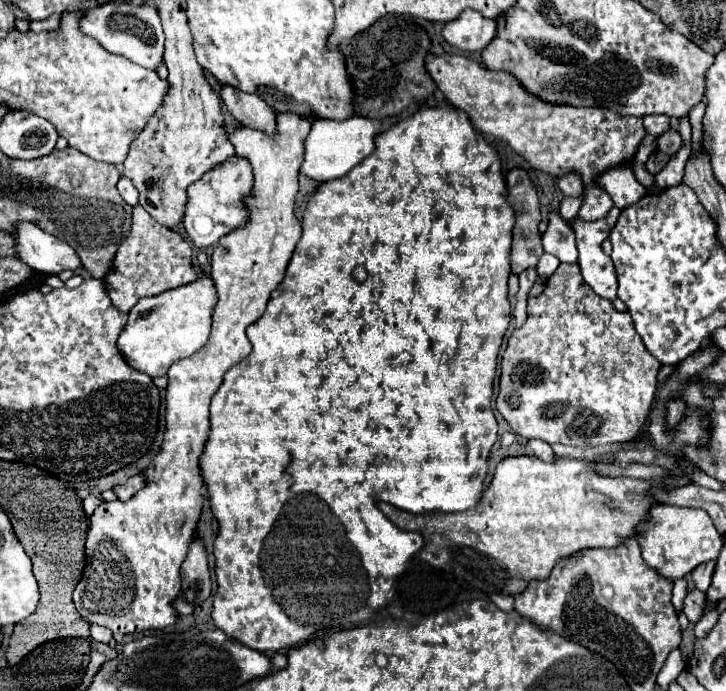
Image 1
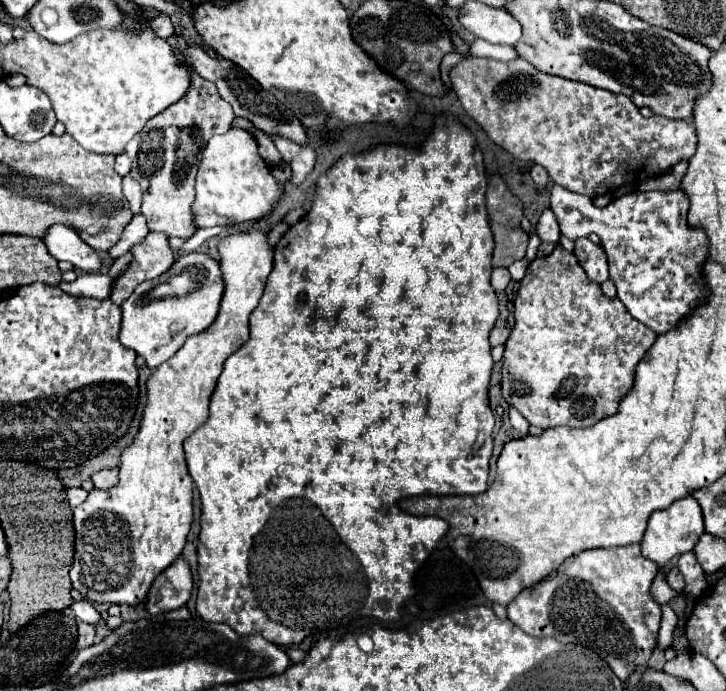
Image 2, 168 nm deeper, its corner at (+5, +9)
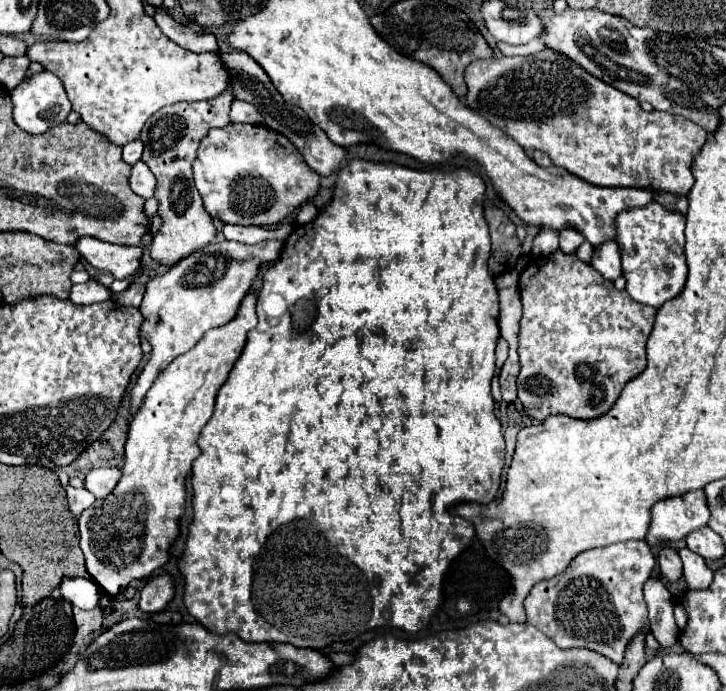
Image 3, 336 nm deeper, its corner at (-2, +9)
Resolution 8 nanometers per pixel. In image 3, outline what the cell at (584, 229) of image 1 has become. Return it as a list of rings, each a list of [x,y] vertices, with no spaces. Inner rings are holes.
[[[605,242],[603,246],[599,246],[599,250],[593,250],[591,266],[597,272],[601,272],[601,276],[607,280],[619,278],[621,276],[621,256],[619,256],[617,242]]]

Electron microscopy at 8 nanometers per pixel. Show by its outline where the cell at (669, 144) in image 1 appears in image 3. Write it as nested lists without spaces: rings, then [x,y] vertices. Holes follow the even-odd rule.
[[[541,50],[539,54],[535,56],[527,56],[527,58],[521,58],[521,56],[513,56],[513,58],[507,58],[507,56],[493,56],[493,58],[487,58],[487,60],[475,60],[467,66],[465,70],[465,84],[469,88],[467,92],[467,104],[477,110],[481,116],[485,116],[493,126],[501,128],[507,136],[511,136],[517,144],[521,144],[521,148],[531,154],[535,150],[541,150],[545,154],[549,154],[549,158],[553,160],[555,166],[559,168],[565,168],[567,172],[575,174],[577,178],[585,178],[585,182],[591,182],[595,186],[631,186],[631,188],[647,188],[647,190],[667,190],[667,192],[673,192],[673,194],[689,194],[691,186],[693,186],[693,174],[691,174],[691,164],[693,164],[693,158],[695,154],[701,150],[701,146],[705,144],[707,140],[707,130],[703,130],[701,126],[693,124],[691,120],[683,118],[683,116],[673,116],[673,114],[667,114],[667,112],[659,112],[659,110],[653,110],[653,112],[643,112],[639,102],[627,94],[623,94],[621,90],[601,82],[599,78],[587,74],[583,68],[579,68],[575,62],[571,62],[569,58],[553,52],[553,50]]]

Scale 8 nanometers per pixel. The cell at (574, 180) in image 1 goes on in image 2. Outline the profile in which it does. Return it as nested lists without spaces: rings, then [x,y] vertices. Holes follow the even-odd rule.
[[[554,186],[550,210],[564,238],[578,240],[592,232],[600,236],[610,262],[610,280],[616,284],[620,302],[656,334],[672,330],[684,318],[684,312],[688,314],[708,296],[700,270],[708,256],[708,238],[702,230],[688,228],[688,198],[682,190],[630,192],[614,198],[608,208],[596,208],[588,196]]]

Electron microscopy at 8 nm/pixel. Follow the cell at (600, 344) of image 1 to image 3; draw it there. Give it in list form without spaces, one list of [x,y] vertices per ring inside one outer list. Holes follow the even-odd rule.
[[[557,250],[555,254],[549,254],[547,258],[533,258],[527,268],[521,272],[519,276],[519,292],[521,292],[521,300],[523,300],[523,318],[521,318],[521,330],[519,330],[519,378],[517,378],[517,390],[519,390],[519,402],[523,404],[525,412],[533,418],[533,420],[545,420],[551,414],[565,414],[577,420],[591,420],[591,418],[599,418],[603,416],[619,398],[623,386],[637,378],[643,370],[645,370],[645,344],[647,338],[655,326],[655,310],[651,306],[643,306],[635,300],[631,300],[631,296],[623,290],[615,290],[611,280],[605,280],[591,264],[581,262],[575,254],[563,254],[561,250]]]

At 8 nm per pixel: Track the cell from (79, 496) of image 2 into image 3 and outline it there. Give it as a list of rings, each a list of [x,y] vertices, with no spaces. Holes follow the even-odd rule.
[[[67,486],[65,492],[67,492],[67,498],[69,498],[69,508],[73,510],[75,516],[79,516],[83,508],[89,508],[95,502],[95,496],[89,490],[85,490],[85,488]]]

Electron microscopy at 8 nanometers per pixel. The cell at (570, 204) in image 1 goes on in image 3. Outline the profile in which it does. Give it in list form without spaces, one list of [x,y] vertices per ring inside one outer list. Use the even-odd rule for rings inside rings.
[[[541,230],[533,240],[531,256],[549,256],[559,250],[559,234],[555,230]]]

